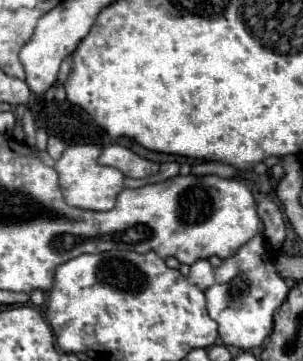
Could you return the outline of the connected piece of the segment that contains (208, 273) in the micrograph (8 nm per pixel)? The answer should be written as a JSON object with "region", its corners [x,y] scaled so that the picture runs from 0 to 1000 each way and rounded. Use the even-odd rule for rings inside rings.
{"region":[[[660,717],[627,740],[620,778],[640,784],[647,795],[660,795],[667,806],[680,806],[686,795],[706,789],[706,745],[693,740],[693,729],[680,717]]]}

